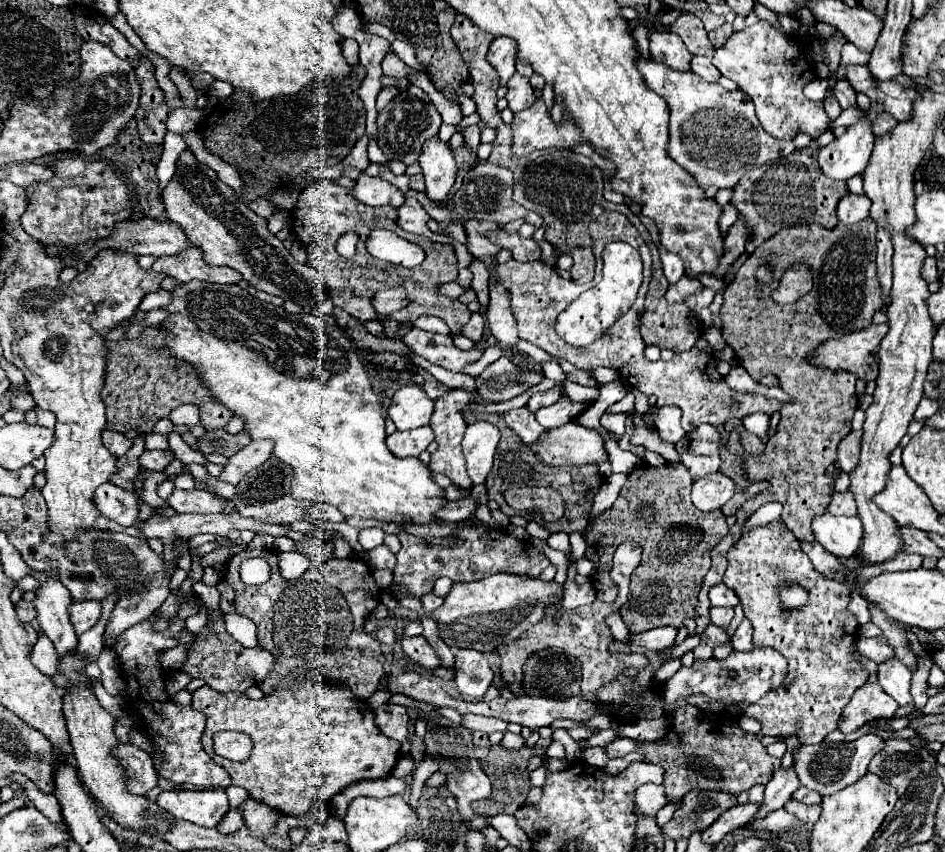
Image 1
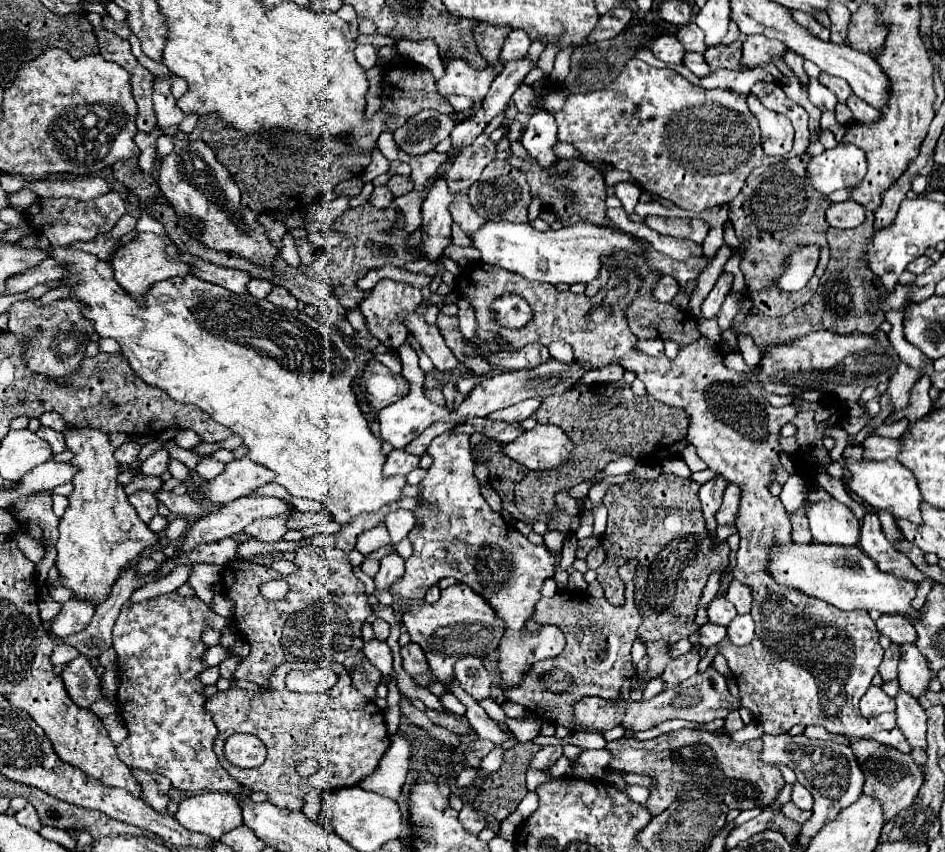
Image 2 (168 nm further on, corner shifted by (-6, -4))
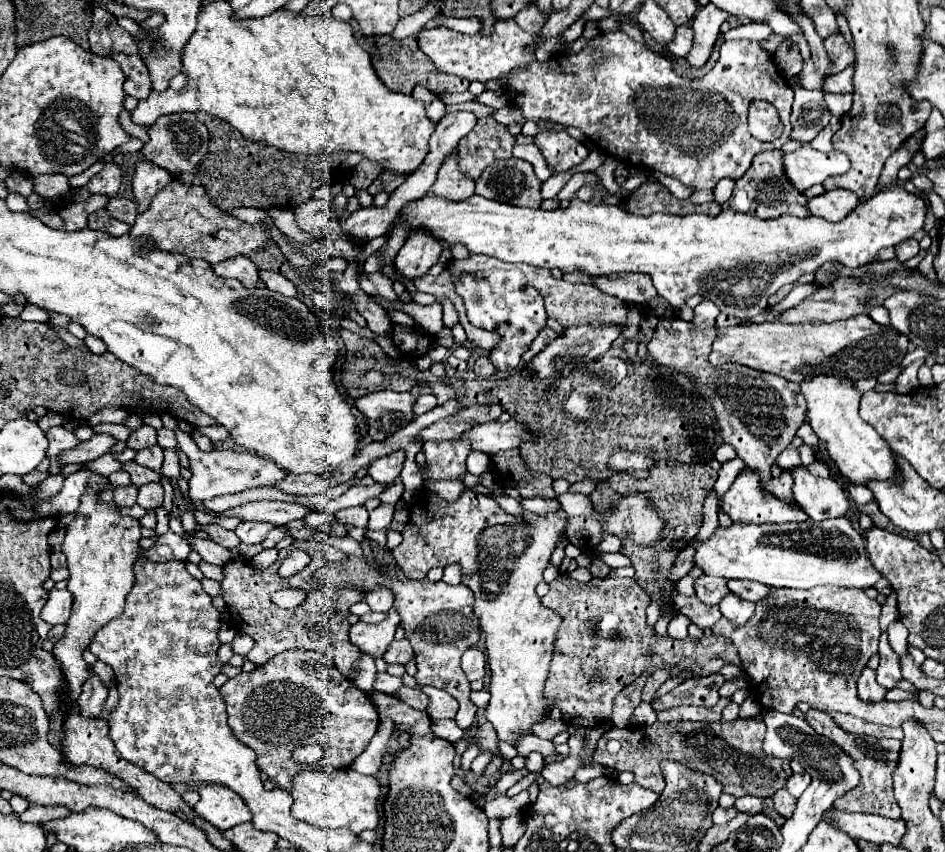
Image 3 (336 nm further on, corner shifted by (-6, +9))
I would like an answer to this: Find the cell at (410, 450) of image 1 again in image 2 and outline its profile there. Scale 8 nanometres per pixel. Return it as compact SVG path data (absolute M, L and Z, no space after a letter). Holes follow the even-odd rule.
M392 449L392 453L386 459L384 473L386 475L408 475L412 469L416 469L420 463L418 455L408 453L406 449Z

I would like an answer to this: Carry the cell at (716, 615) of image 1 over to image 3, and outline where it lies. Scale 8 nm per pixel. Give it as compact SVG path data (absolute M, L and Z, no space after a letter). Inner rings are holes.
M700 576L696 582L694 582L694 590L696 590L696 596L704 602L704 604L718 604L722 600L722 596L726 596L726 586L728 580L718 580L714 576Z

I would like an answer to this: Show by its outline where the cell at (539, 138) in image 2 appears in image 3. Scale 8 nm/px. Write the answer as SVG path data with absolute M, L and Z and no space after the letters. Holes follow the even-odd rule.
M566 130L542 132L536 136L534 144L542 150L546 162L554 172L566 172L588 156L588 148L582 142L574 140Z

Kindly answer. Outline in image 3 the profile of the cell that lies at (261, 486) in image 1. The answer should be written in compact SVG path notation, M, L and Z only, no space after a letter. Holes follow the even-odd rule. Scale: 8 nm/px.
M240 522L236 528L236 536L244 544L262 544L266 534L272 530L272 524L258 524L258 522Z

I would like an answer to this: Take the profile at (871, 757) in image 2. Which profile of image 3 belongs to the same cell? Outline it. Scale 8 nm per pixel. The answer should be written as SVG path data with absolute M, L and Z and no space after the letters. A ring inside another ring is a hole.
M810 708L804 714L804 718L814 728L814 732L818 732L820 736L826 736L830 742L834 742L838 748L842 748L854 760L854 768L860 772L860 784L854 790L846 792L846 796L836 800L834 808L836 810L846 810L846 812L880 814L880 816L898 820L900 818L900 808L898 808L898 802L894 800L894 794L892 794L890 776L894 772L894 764L898 764L898 748L900 748L902 742L886 740L886 738L878 740L878 738L872 738L872 736L854 736L854 734L842 732L826 712L816 710L816 708Z

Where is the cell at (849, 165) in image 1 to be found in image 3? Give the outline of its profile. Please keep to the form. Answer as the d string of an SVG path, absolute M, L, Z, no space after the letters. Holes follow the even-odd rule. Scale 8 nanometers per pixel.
M810 144L798 148L796 152L786 154L782 162L782 170L786 178L798 192L804 192L814 184L822 184L826 176L844 174L848 168L850 168L850 162L844 152L832 150L824 154L810 148Z

